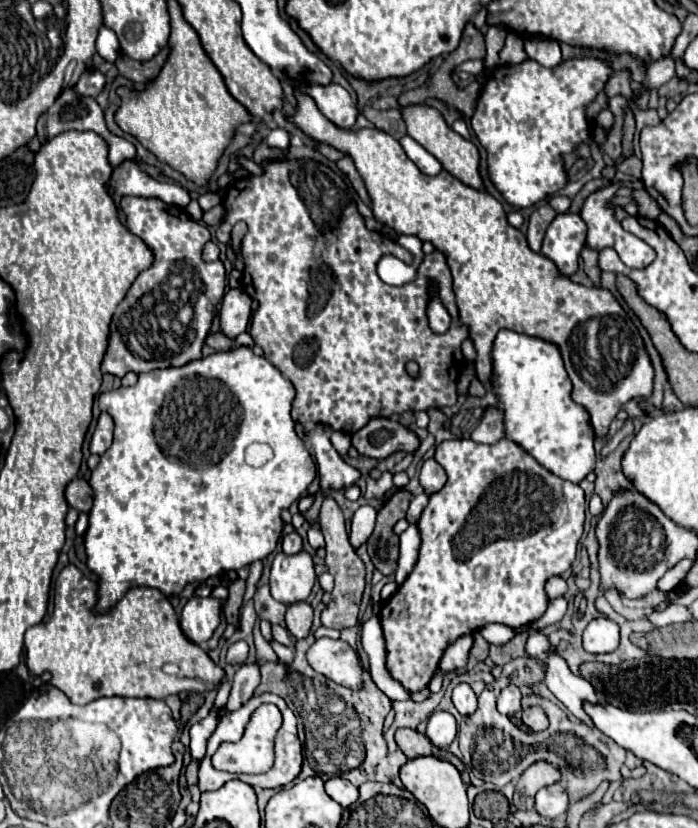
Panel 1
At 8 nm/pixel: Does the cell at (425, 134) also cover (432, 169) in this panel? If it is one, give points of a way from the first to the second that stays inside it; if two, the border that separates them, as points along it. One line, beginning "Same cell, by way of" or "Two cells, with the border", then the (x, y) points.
Two cells, with the border (408, 135), (428, 150), (434, 158), (437, 158), (443, 169)

